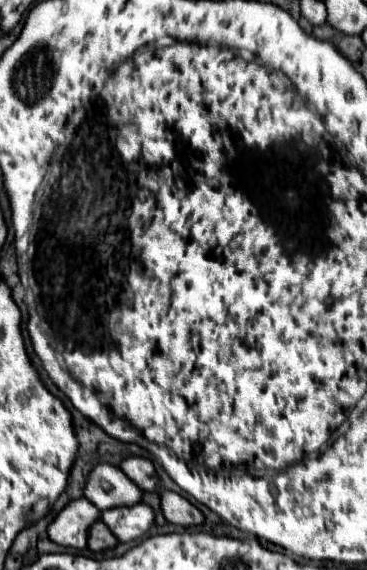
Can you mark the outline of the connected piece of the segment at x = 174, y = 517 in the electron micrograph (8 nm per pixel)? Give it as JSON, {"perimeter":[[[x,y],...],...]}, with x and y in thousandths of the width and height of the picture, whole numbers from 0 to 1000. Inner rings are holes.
{"perimeter":[[[436,863],[436,877],[441,877],[441,898],[452,905],[458,916],[485,919],[485,923],[545,923],[556,919],[556,902],[518,884],[507,874],[496,874],[480,863]]]}

